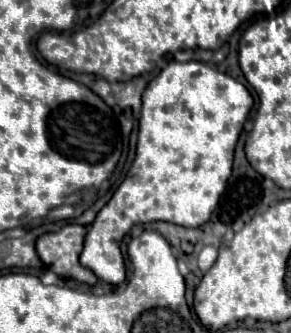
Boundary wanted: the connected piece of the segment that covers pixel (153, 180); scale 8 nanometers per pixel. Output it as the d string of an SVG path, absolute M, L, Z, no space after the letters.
M171 60L143 90L137 156L121 186L115 190L111 200L99 210L97 218L89 226L85 246L81 252L81 264L93 270L99 280L107 284L121 284L125 280L125 260L119 250L119 244L133 224L145 224L155 220L187 228L197 228L205 224L215 206L219 204L221 194L225 192L227 178L231 176L233 166L233 148L237 144L239 132L249 116L251 106L253 98L249 90L231 76L203 62Z

